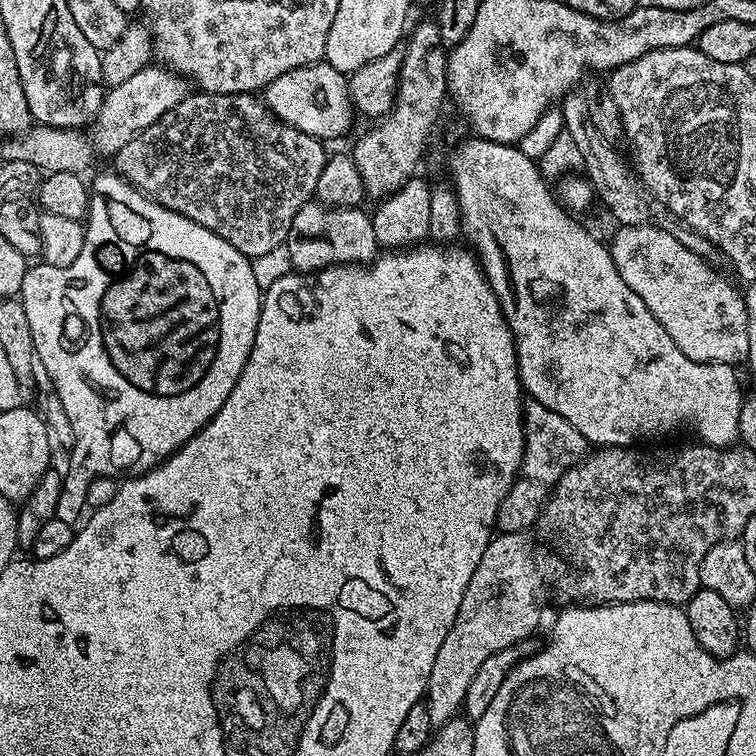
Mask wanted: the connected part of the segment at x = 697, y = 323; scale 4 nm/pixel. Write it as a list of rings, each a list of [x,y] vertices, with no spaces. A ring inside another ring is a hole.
[[[652,222],[626,224],[615,229],[610,239],[614,266],[646,302],[646,310],[658,318],[662,330],[674,338],[674,346],[694,358],[699,364],[731,364],[747,361],[747,306],[741,289],[736,289],[726,277],[694,250],[678,242],[675,231],[655,228]],[[732,343],[736,345],[732,348]],[[732,348],[732,352],[730,351]]]

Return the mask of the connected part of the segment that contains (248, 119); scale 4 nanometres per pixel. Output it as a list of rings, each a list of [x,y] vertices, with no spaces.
[[[202,91],[195,95],[188,94],[176,108],[130,138],[114,155],[115,171],[163,208],[206,226],[218,238],[226,238],[244,256],[267,254],[287,241],[294,214],[316,196],[318,178],[322,178],[324,164],[330,158],[324,153],[325,141],[279,120],[259,95]]]

